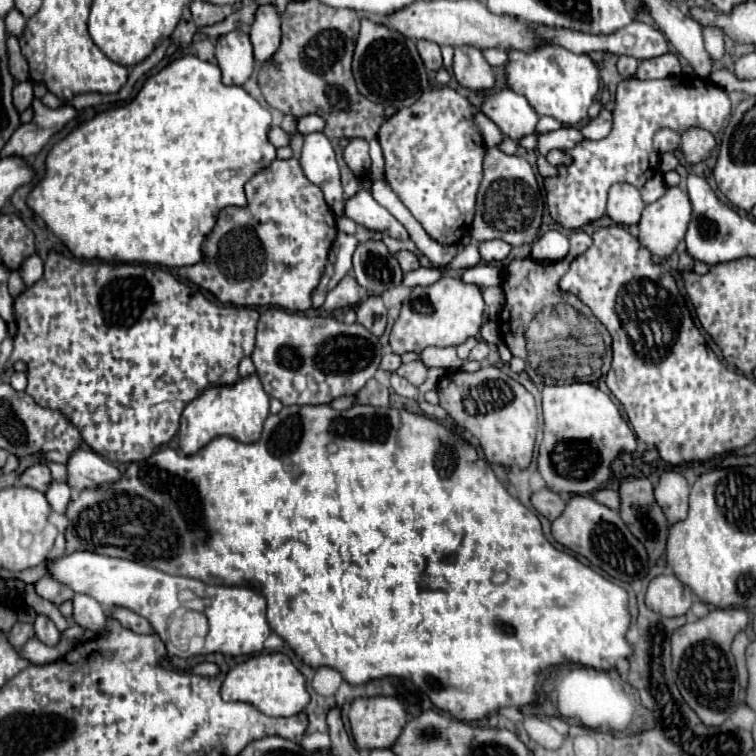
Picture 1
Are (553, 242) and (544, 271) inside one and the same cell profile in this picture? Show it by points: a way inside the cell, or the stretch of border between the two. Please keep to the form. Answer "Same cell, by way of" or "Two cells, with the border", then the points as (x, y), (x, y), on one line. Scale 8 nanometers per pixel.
Two cells, with the border (530, 256), (533, 260), (536, 260), (537, 262), (557, 262), (557, 260), (562, 260), (568, 254)

